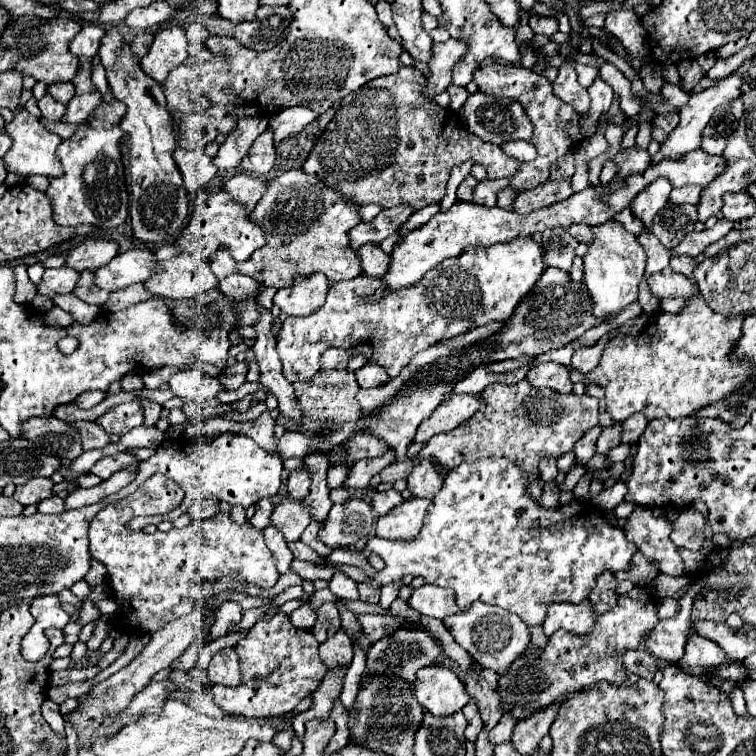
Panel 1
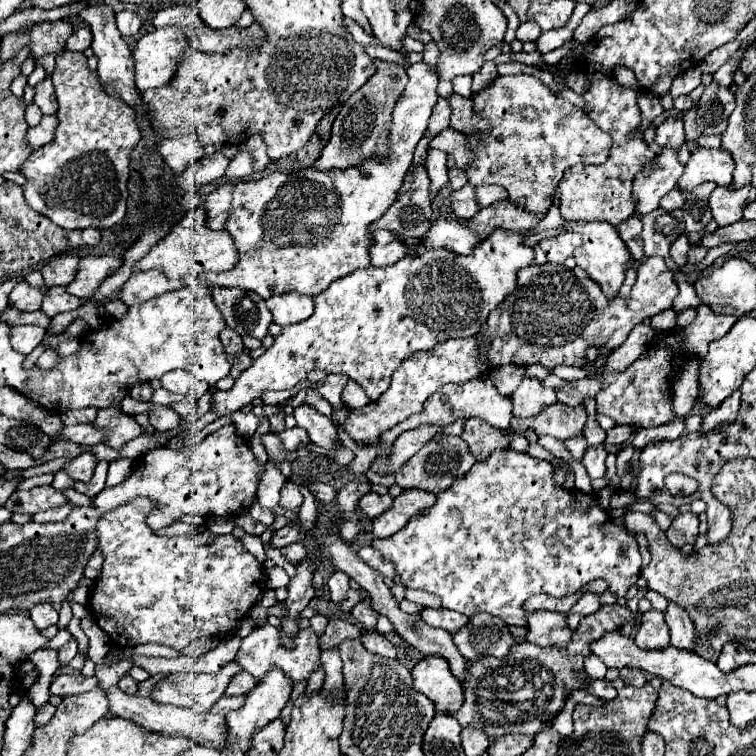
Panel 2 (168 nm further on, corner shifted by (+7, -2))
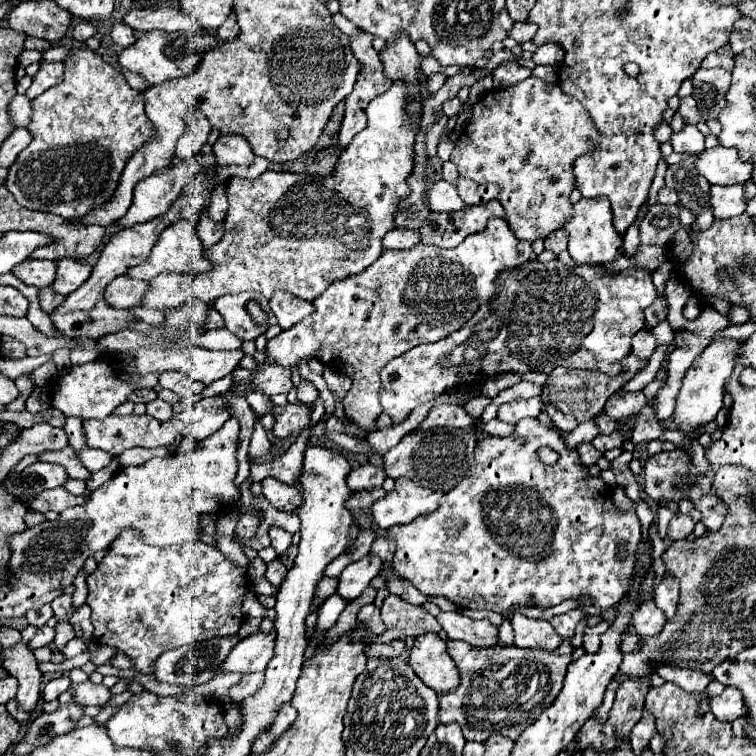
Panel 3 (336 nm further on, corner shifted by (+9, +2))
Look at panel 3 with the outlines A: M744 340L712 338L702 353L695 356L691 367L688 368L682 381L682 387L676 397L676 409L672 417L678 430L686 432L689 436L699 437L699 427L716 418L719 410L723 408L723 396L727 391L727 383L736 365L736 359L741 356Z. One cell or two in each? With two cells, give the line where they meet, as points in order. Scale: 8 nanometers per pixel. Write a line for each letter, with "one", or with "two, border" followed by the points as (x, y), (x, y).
A: one

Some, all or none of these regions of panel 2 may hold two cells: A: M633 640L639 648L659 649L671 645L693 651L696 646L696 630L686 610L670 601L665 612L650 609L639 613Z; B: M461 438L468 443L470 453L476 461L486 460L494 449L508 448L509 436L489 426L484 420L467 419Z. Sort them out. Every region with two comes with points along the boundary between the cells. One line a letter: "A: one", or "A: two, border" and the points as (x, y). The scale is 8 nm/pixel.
A: two, border (664, 612), (663, 616), (668, 629), (670, 644)
B: one

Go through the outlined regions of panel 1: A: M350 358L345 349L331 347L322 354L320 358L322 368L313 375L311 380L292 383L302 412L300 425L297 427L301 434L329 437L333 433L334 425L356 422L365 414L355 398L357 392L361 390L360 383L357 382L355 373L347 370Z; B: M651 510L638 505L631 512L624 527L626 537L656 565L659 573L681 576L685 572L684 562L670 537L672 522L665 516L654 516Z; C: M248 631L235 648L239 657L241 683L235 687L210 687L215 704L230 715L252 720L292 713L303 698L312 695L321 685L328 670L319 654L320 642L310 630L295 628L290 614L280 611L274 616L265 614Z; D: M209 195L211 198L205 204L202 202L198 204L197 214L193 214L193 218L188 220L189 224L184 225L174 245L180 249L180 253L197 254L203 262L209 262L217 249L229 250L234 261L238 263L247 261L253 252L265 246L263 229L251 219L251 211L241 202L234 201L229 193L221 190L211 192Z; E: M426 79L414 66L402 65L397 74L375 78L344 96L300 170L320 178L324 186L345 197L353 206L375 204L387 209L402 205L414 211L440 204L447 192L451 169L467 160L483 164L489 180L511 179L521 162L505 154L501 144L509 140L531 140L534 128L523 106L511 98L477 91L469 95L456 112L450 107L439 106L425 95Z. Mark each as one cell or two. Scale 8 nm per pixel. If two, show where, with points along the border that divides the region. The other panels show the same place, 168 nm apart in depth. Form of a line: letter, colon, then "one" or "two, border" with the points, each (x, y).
A: one
B: one
C: one
D: one
E: two, border (460, 111), (459, 117), (470, 132), (482, 140), (500, 145)

